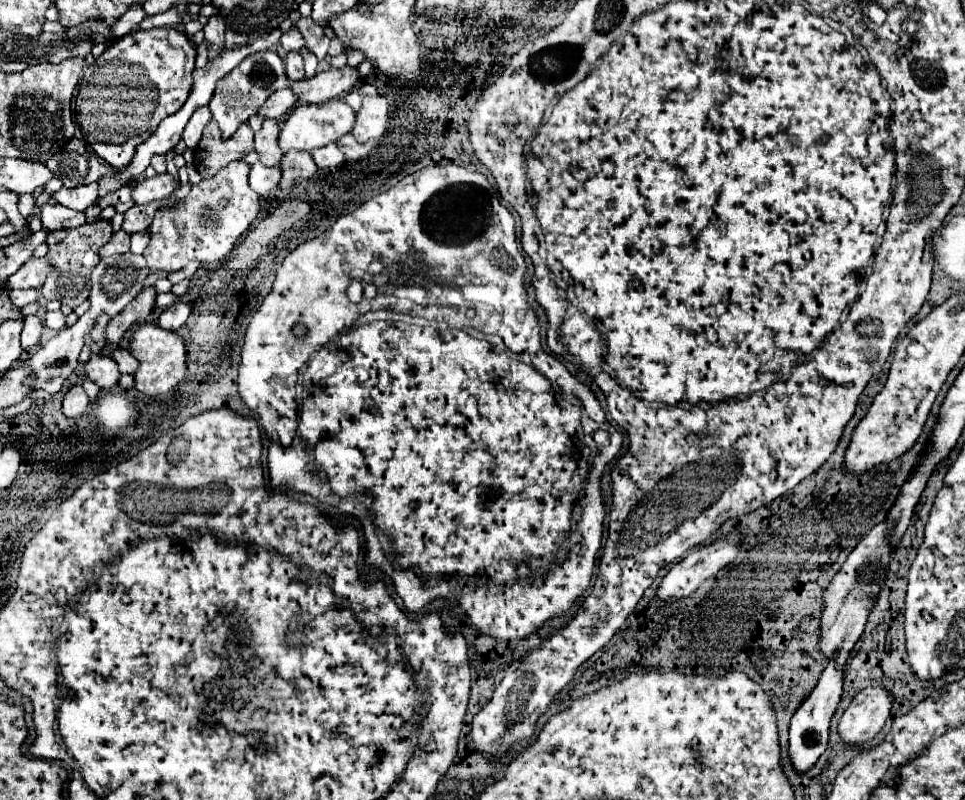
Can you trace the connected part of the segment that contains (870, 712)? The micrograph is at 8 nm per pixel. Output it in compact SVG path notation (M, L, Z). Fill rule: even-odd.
M867 687L859 691L839 721L839 739L853 745L871 741L885 725L891 701L893 697L881 687Z

